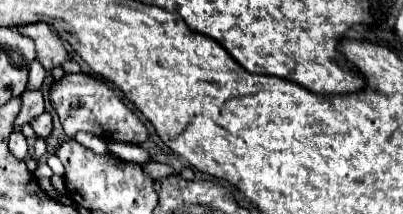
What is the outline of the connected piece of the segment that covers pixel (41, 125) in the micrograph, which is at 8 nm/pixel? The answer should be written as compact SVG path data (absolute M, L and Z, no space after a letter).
M43 112L41 116L37 116L37 120L31 120L31 128L35 130L37 138L49 138L51 136L51 116L47 112Z

